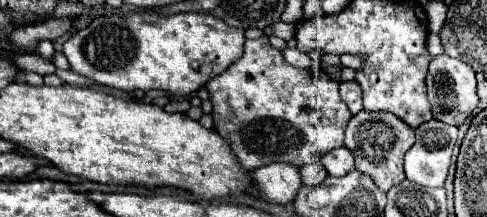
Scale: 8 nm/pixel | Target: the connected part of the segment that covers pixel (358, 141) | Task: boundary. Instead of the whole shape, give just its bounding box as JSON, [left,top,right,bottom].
[344,111,414,191]

